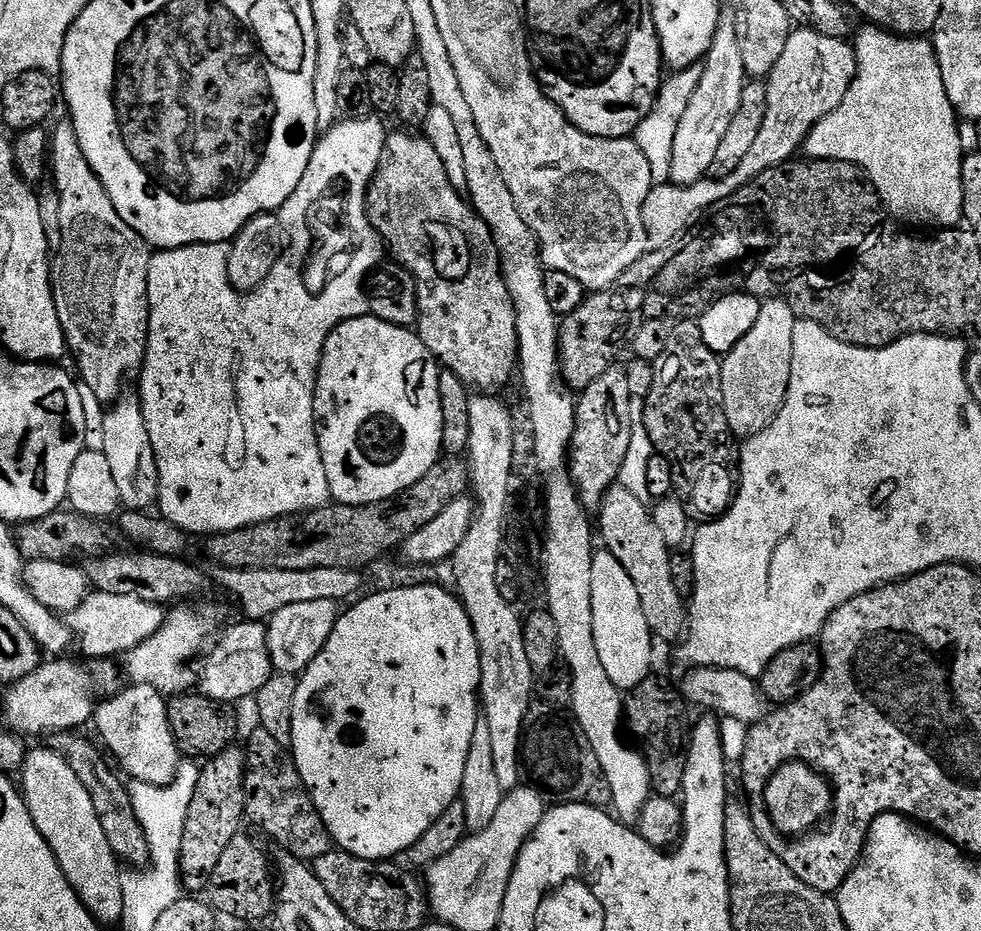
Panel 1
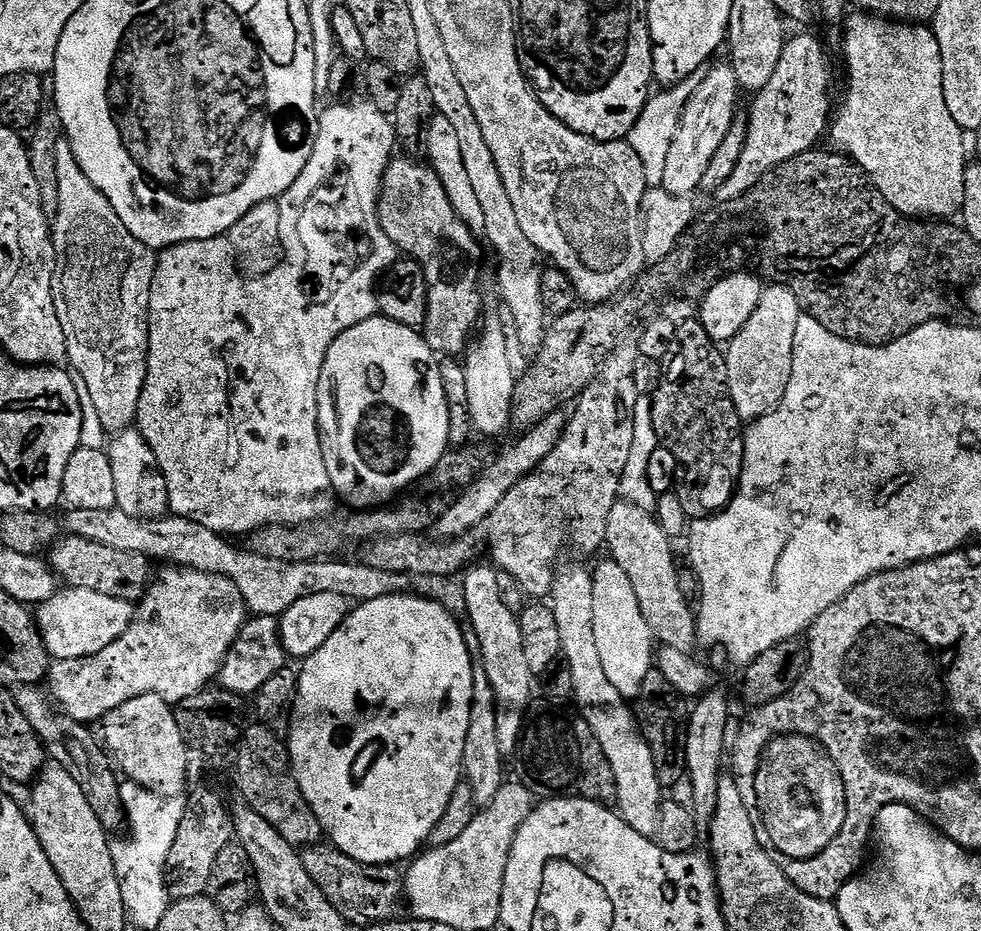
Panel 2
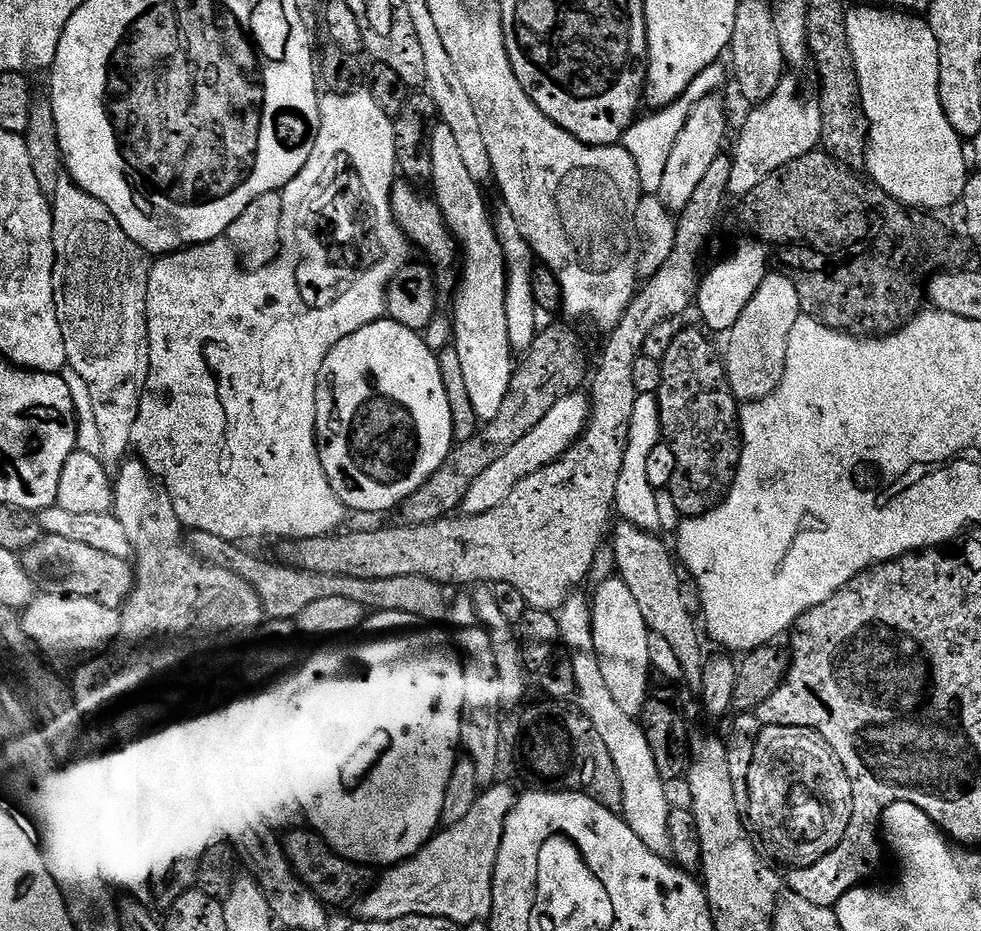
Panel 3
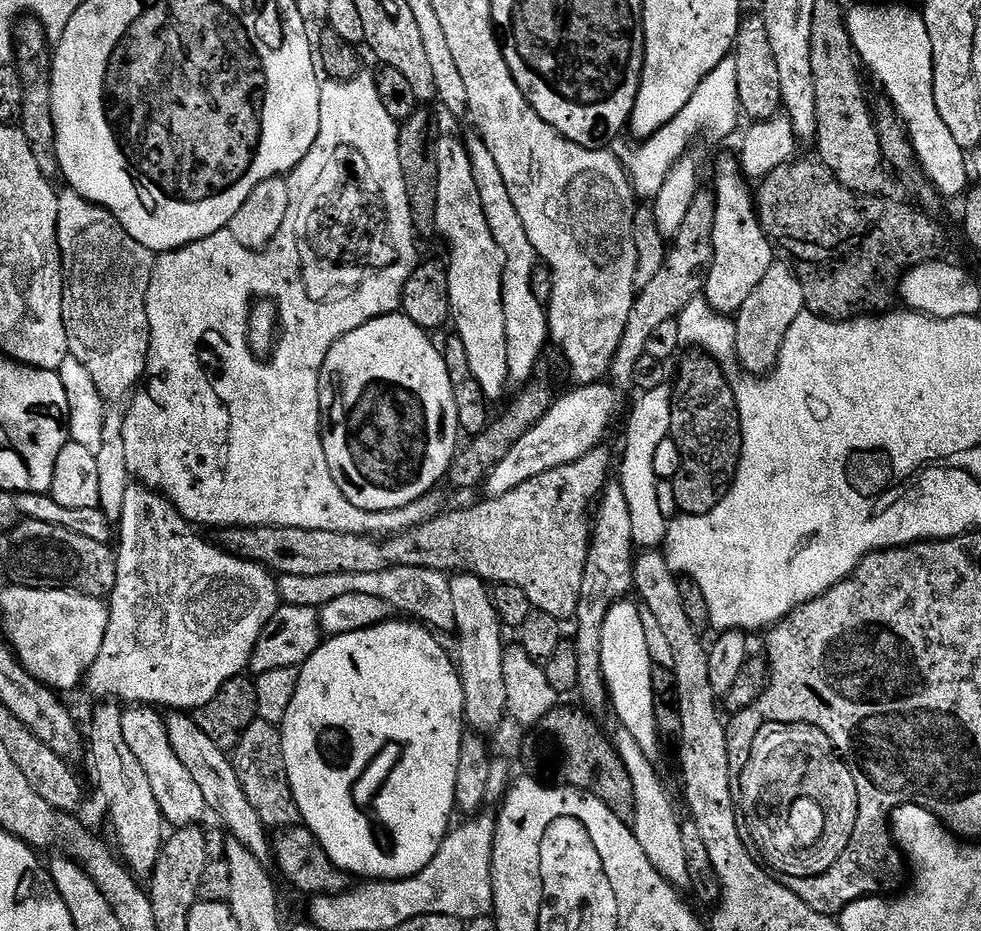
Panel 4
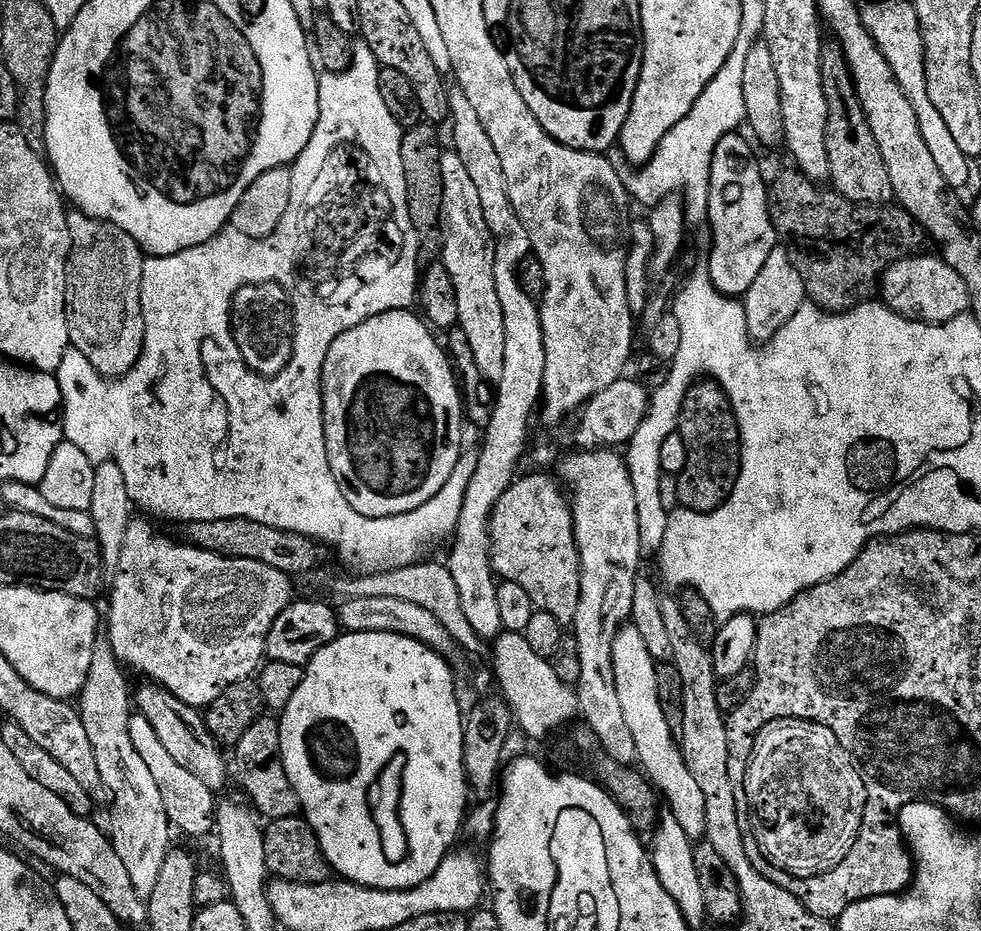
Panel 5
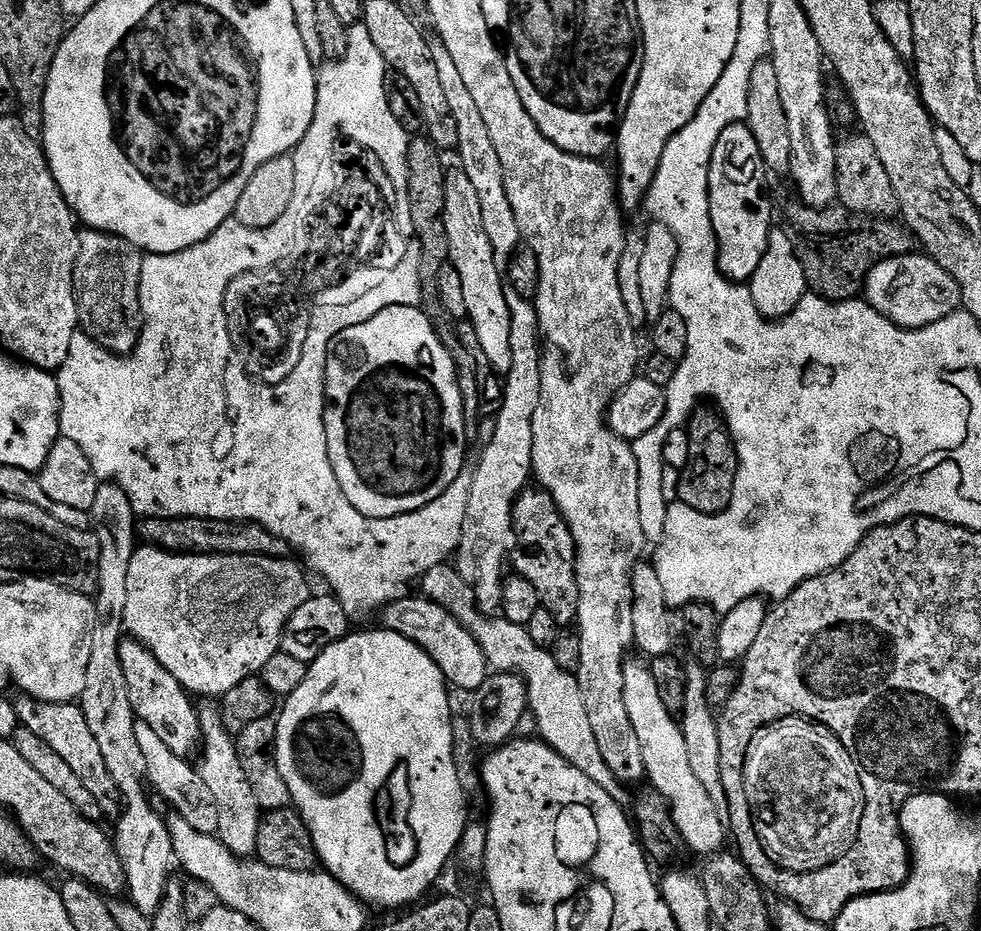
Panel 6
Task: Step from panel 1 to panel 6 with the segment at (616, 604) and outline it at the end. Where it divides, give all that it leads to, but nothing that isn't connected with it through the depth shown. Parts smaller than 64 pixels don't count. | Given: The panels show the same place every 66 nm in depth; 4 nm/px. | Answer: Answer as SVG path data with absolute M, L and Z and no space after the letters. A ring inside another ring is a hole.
M632 663L624 665L624 701L626 714L630 714L630 726L634 726L634 734L638 734L638 743L642 745L647 783L668 799L668 809L672 811L674 822L682 834L685 849L689 853L697 852L700 858L715 856L725 847L725 817L710 794L706 794L706 786L698 782L694 769L690 767L690 753L686 751L684 732L680 729L677 717L666 710L666 702L662 702L662 694L658 694L651 667L647 663Z

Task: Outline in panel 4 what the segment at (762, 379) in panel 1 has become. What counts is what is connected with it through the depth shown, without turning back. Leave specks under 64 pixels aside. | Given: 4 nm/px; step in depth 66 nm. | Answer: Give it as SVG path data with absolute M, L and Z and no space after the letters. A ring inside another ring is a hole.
M774 262L770 270L766 270L766 278L758 282L754 294L742 302L739 312L735 313L736 338L734 341L734 356L740 359L741 369L751 375L763 377L776 366L776 360L782 350L782 342L794 326L794 318L806 311L802 282L796 275L793 265Z

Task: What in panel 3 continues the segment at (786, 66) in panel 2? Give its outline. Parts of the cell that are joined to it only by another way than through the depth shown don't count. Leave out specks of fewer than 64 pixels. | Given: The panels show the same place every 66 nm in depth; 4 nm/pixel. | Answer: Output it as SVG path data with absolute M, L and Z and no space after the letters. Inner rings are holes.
M785 78L766 103L755 105L751 111L736 140L736 152L734 151L732 161L728 190L737 198L748 196L750 190L758 186L758 182L766 182L766 178L770 178L774 170L786 166L786 162L794 162L794 158L802 158L817 151L821 143L822 114L819 103L815 99L804 100L799 86L792 78Z

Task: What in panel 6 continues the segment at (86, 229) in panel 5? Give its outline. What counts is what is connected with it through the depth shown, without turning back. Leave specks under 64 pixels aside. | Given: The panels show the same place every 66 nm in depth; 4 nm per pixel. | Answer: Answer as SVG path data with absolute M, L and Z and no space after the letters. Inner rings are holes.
M109 232L80 233L78 262L74 266L74 290L79 327L107 352L131 354L140 341L144 315L140 309L140 279L145 253Z

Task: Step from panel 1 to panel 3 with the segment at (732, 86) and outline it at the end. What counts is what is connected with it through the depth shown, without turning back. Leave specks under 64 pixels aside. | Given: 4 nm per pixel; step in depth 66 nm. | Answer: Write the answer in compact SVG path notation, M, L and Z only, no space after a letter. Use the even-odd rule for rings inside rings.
M719 95L707 96L698 102L686 126L682 126L682 134L678 134L678 142L670 150L670 159L666 162L666 174L662 174L662 186L659 198L668 207L669 212L679 214L681 210L694 198L694 189L702 182L706 170L710 170L714 158L722 154L720 148L724 144L724 135L728 132L728 116L724 113L724 104Z

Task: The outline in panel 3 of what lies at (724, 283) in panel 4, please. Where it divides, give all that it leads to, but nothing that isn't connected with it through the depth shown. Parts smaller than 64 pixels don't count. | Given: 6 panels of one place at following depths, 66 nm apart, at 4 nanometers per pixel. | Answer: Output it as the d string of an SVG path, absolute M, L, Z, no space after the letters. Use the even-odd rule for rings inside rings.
M748 239L752 240L742 241L725 260L718 261L709 272L707 269L706 275L700 281L695 307L700 308L700 316L704 319L705 324L703 327L709 333L727 334L734 326L734 322L738 322L738 318L742 318L742 312L749 305L750 298L754 298L754 294L758 294L758 286L762 286L762 282L769 274L769 249L761 244L759 239Z

